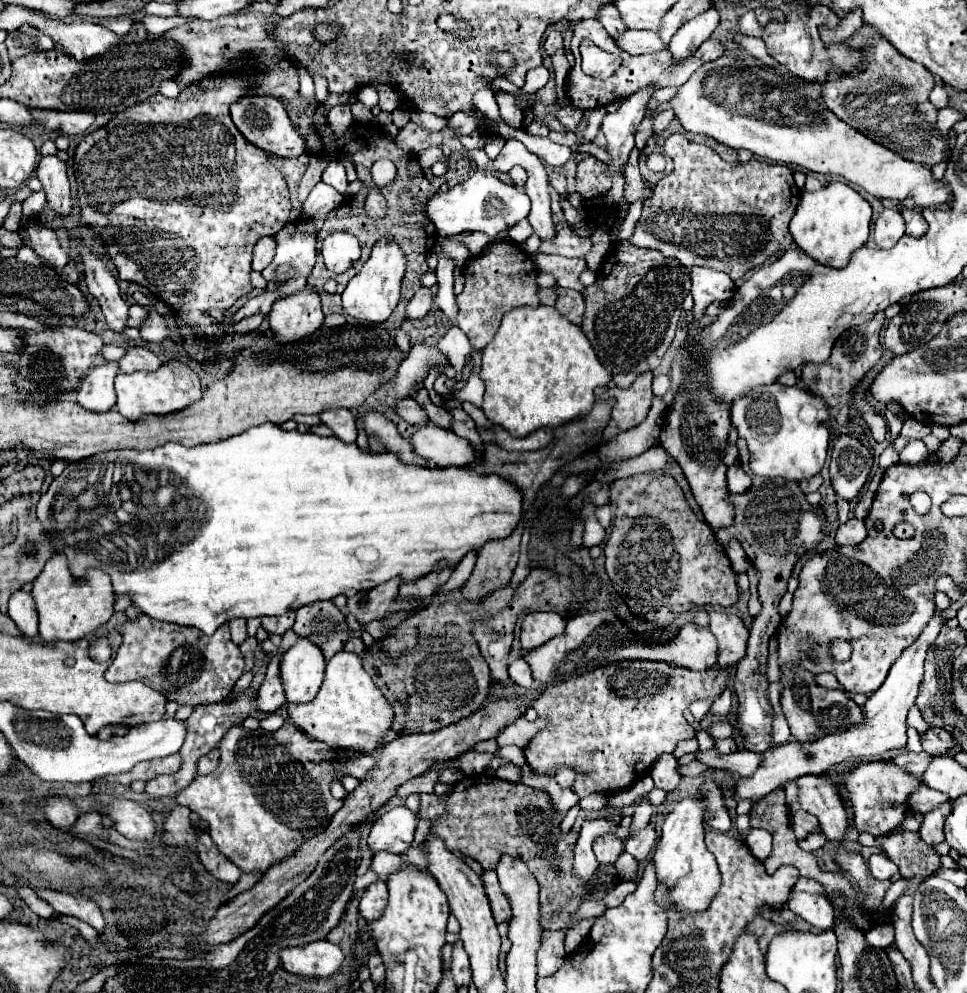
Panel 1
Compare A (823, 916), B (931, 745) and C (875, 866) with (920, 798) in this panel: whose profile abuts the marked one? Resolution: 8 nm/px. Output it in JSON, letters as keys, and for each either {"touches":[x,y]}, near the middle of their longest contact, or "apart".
{"A":"apart","B":"apart","C":"apart"}

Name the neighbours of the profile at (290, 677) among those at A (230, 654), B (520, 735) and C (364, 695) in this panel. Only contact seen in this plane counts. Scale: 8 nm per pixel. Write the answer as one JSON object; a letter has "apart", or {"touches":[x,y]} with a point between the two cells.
{"A":"apart","B":"apart","C":{"touches":[317,691]}}

